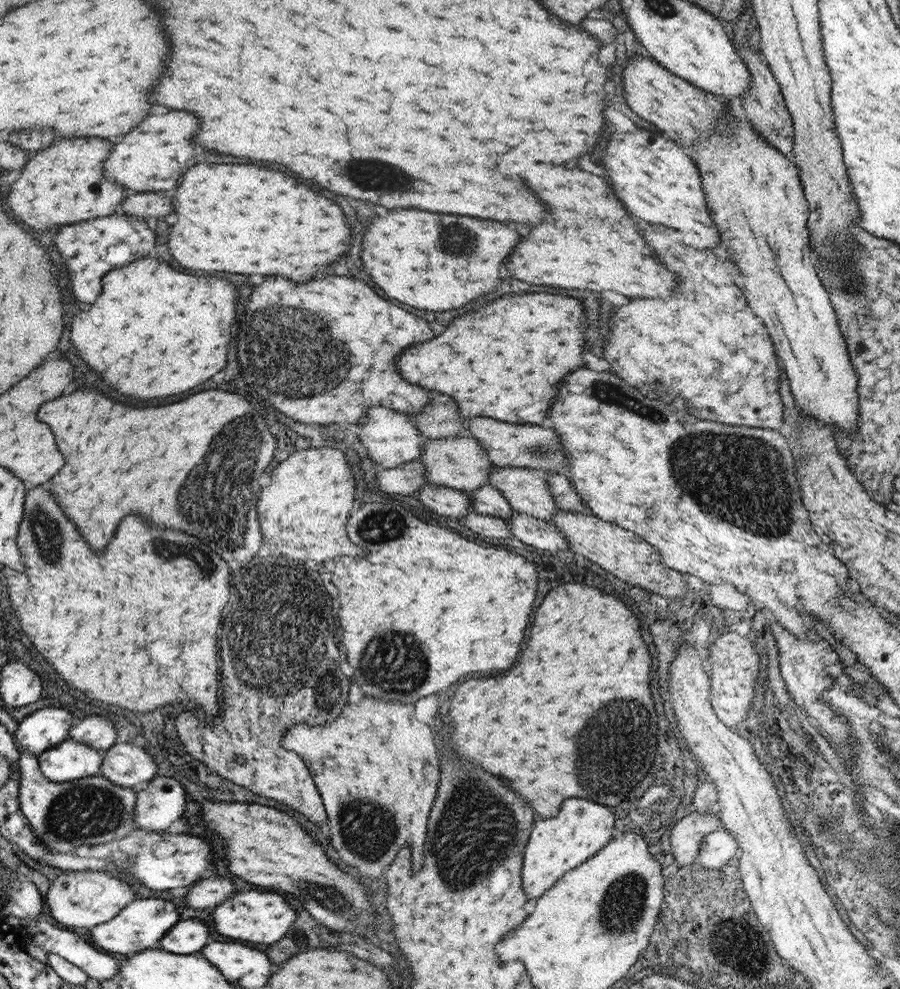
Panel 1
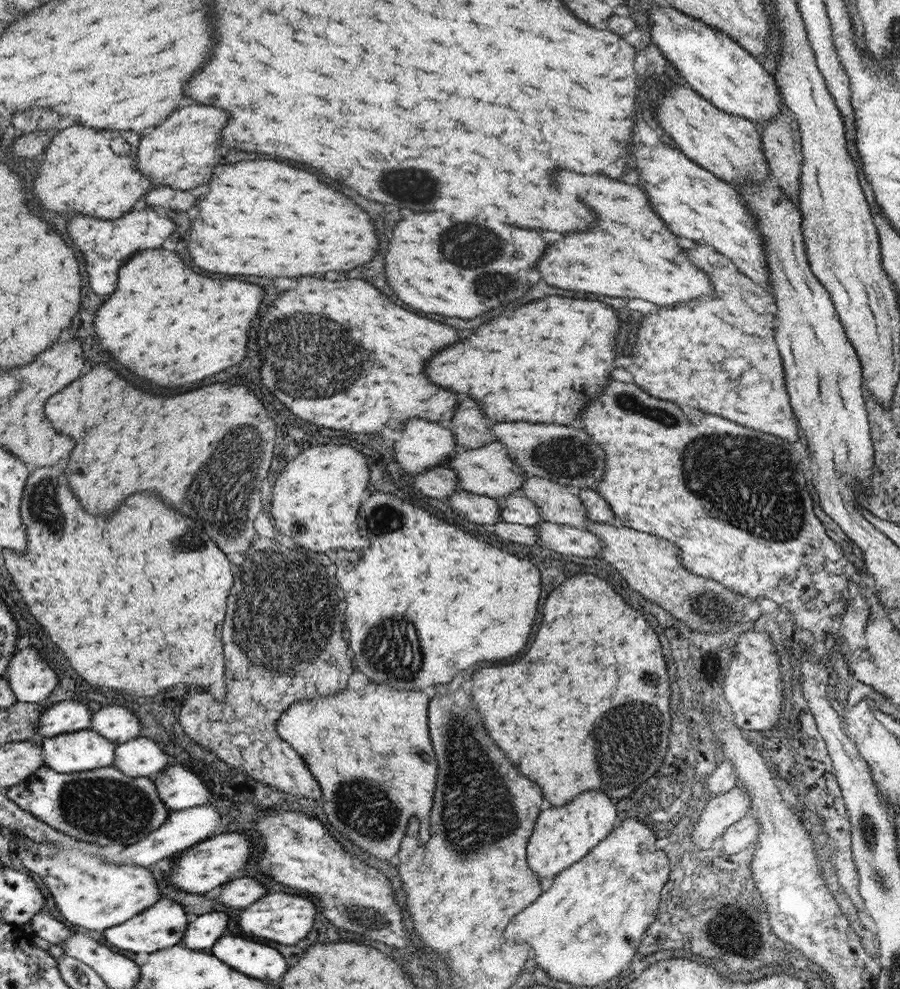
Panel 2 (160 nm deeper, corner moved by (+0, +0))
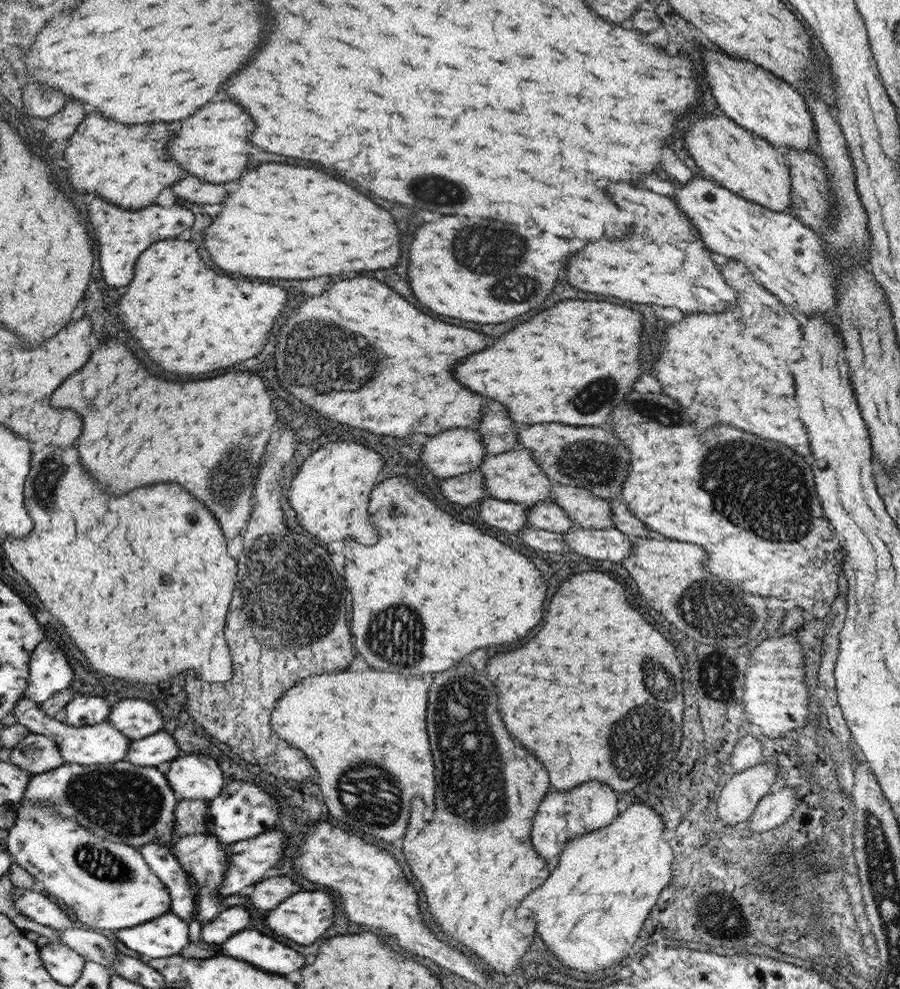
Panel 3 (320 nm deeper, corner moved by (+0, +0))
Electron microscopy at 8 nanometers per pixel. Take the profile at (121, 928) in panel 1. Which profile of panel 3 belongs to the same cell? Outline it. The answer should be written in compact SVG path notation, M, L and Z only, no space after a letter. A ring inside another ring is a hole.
M168 912L142 925L118 931L118 938L139 956L146 954L156 959L179 954L190 943L188 933L188 922Z

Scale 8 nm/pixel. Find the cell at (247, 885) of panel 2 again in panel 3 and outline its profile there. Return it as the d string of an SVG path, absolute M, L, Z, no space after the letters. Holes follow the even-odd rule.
M274 873L254 885L254 892L247 896L256 909L272 910L282 904L284 900L301 892L300 884L294 878L283 877Z

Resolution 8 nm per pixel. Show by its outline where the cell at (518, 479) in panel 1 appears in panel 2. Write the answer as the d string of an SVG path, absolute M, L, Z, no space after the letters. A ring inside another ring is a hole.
M528 474L519 494L538 505L543 516L542 520L545 522L572 526L578 529L586 529L588 527L590 521L587 517L584 503L579 497L579 489L576 487L564 486L548 478Z

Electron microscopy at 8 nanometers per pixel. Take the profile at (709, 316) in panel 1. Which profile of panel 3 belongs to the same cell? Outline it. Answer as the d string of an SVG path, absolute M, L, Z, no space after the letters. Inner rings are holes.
M730 258L726 266L722 265L722 270L728 284L738 284L738 288L742 288L738 292L738 306L720 314L690 314L684 322L666 328L662 336L660 358L654 364L652 374L660 380L664 392L670 398L678 400L680 406L684 406L694 418L698 418L698 428L706 429L706 426L728 422L730 426L740 426L740 430L744 432L776 440L784 446L792 446L792 450L796 450L798 454L810 456L810 434L798 420L796 404L792 404L796 394L794 376L786 370L786 354L790 354L798 342L801 343L802 319L784 302L780 302L777 295L772 296L740 261Z

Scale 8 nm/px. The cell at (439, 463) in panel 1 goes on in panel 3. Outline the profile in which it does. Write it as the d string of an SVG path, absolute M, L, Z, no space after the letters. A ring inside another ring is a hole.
M519 447L503 454L487 454L479 470L483 474L484 489L487 490L488 496L496 500L515 502L525 507L534 506L540 502L551 502L551 492L553 485L556 484L539 467L530 450Z

